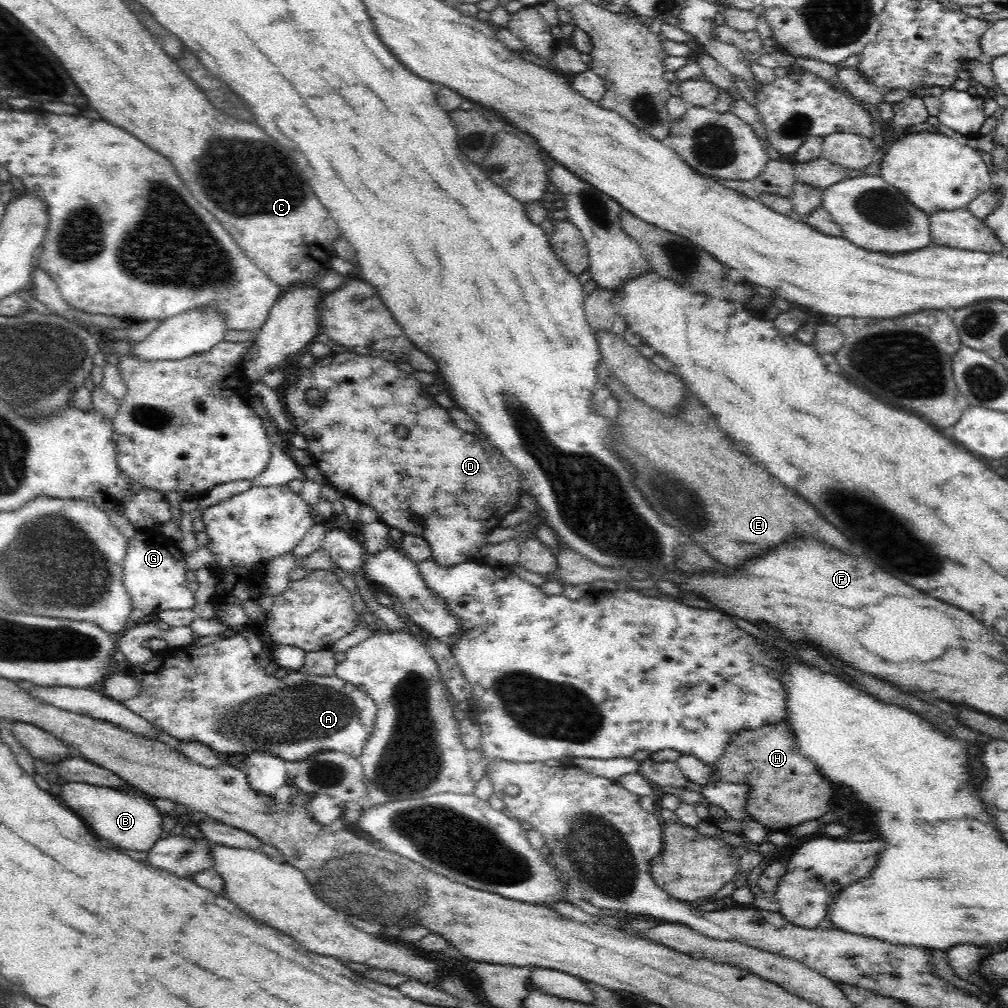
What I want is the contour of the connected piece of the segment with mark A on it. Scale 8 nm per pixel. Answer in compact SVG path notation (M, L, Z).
M241 629L206 646L156 652L147 663L131 666L129 674L141 684L141 691L121 703L172 738L180 742L197 740L211 746L216 754L234 756L263 750L281 756L286 762L294 762L308 760L324 750L335 750L359 758L377 715L376 701L367 692L336 675L307 675L298 670L277 678L260 668L256 658Z

